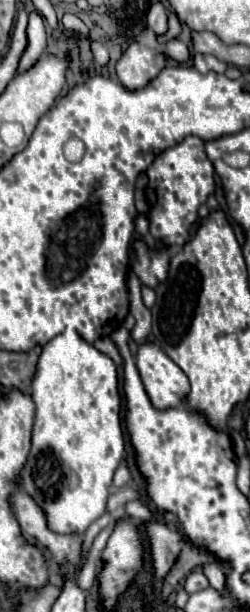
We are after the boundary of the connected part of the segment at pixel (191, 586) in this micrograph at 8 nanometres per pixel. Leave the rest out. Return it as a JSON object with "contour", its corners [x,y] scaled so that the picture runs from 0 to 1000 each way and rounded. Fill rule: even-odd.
{"contour":[[[800,931],[760,935],[760,941],[736,948],[736,964],[744,964],[752,971],[800,967],[800,964],[816,964],[816,961],[832,961],[832,948],[824,948],[824,941],[816,941]]]}

